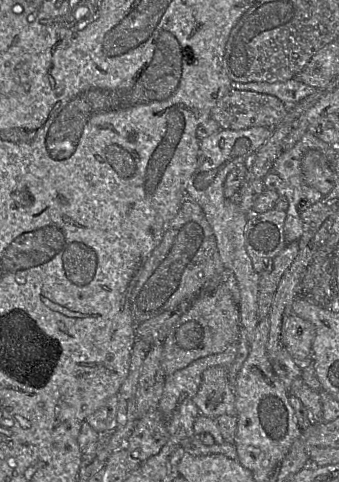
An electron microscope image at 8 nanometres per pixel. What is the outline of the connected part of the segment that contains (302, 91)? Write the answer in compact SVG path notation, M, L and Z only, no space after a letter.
M290 79L285 82L241 83L232 81L231 87L236 90L247 90L273 95L287 106L300 102L318 90L318 88L306 85L296 79Z

